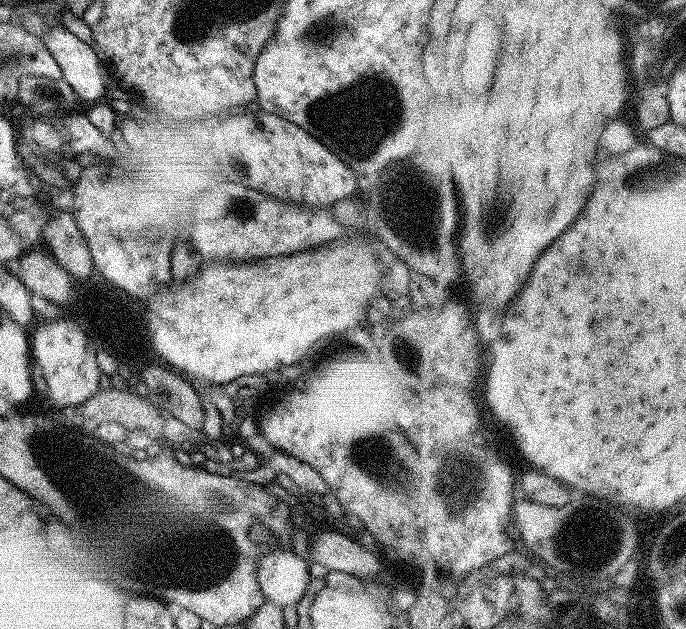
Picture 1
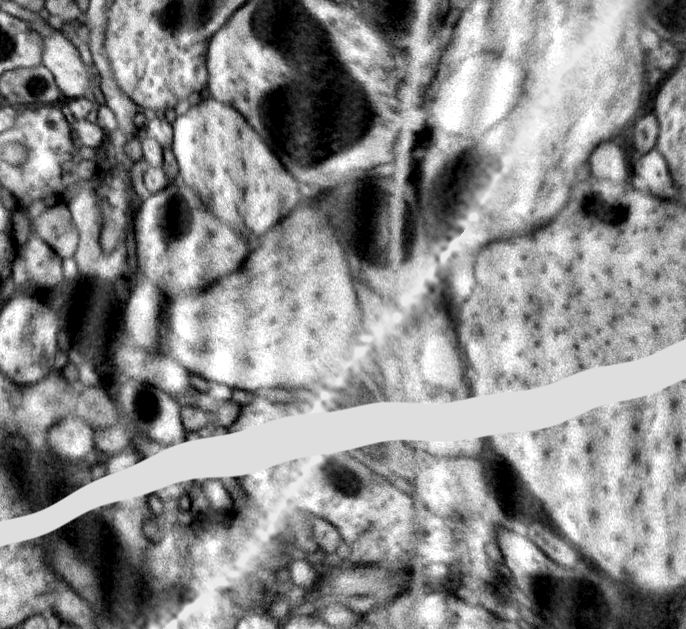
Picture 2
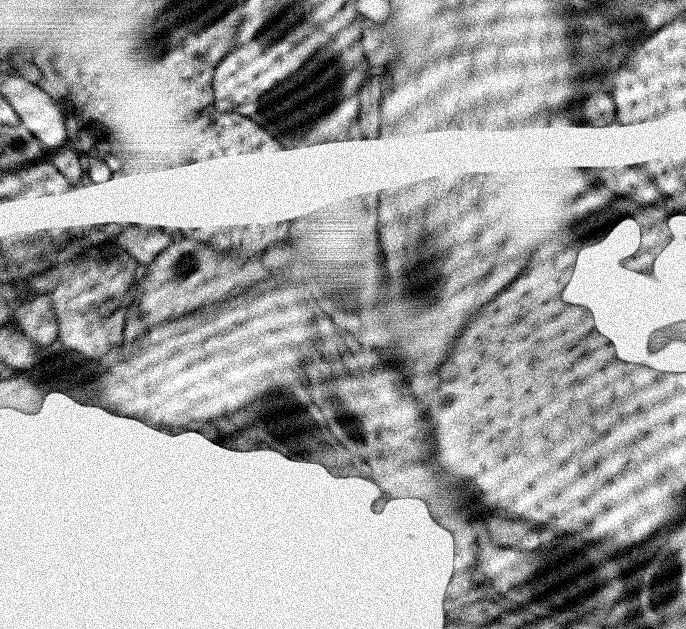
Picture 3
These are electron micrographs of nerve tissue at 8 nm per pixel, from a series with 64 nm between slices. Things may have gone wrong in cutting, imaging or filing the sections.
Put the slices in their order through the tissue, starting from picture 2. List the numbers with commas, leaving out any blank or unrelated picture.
2, 3, 1

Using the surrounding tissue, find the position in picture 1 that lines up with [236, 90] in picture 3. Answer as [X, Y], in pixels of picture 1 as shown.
[281, 93]

